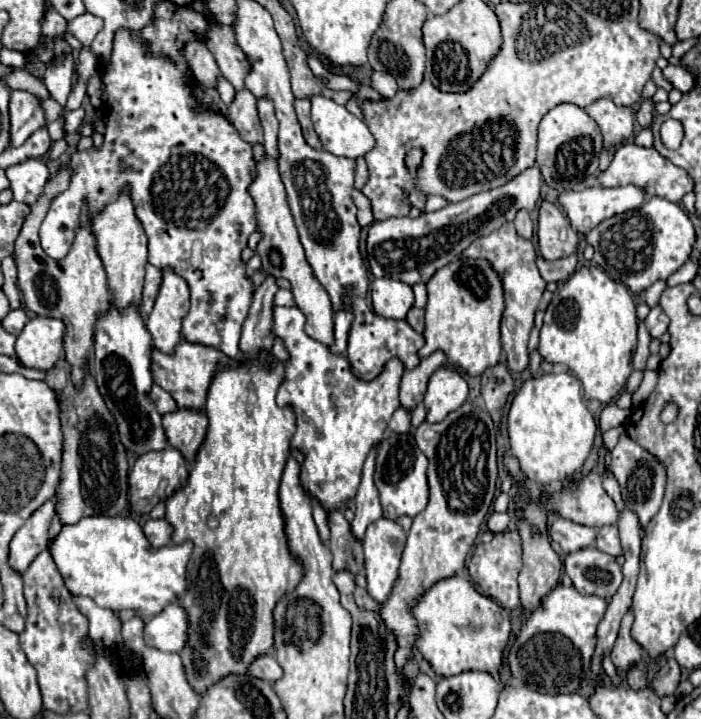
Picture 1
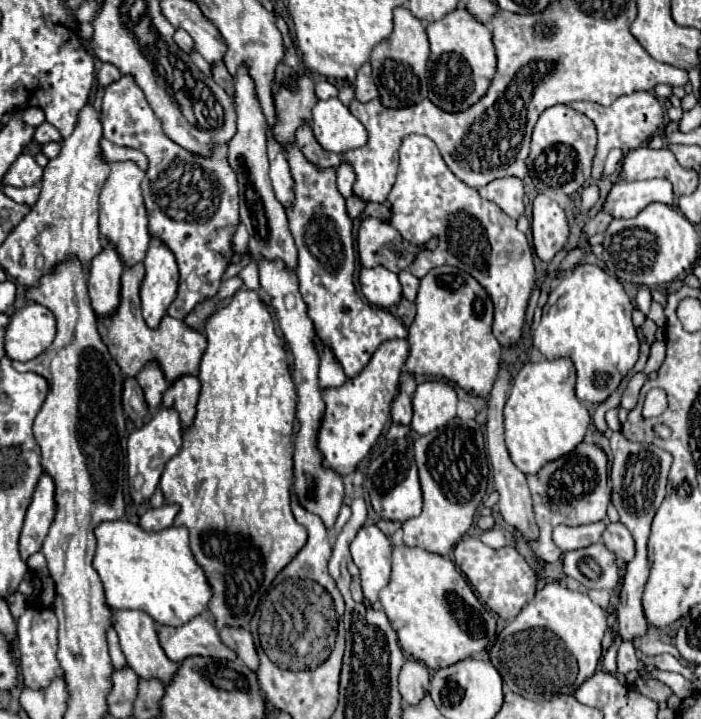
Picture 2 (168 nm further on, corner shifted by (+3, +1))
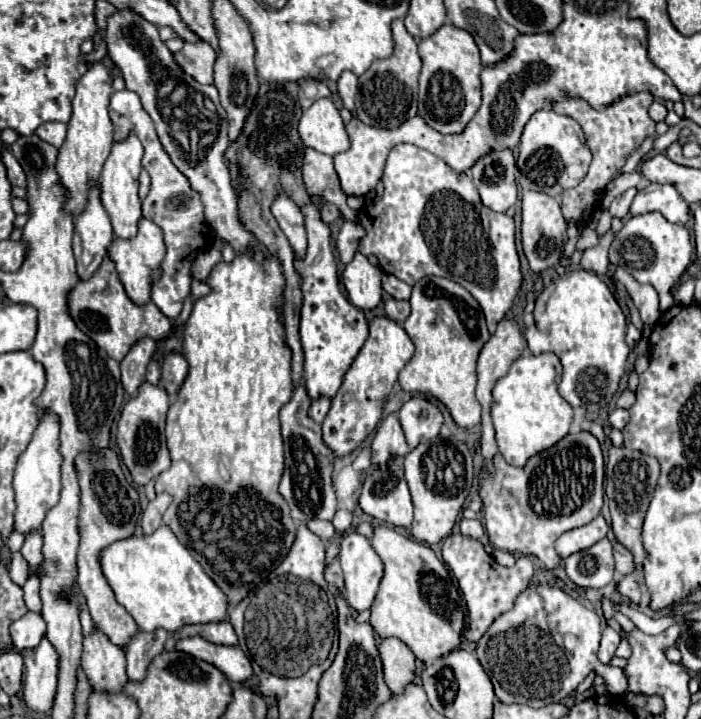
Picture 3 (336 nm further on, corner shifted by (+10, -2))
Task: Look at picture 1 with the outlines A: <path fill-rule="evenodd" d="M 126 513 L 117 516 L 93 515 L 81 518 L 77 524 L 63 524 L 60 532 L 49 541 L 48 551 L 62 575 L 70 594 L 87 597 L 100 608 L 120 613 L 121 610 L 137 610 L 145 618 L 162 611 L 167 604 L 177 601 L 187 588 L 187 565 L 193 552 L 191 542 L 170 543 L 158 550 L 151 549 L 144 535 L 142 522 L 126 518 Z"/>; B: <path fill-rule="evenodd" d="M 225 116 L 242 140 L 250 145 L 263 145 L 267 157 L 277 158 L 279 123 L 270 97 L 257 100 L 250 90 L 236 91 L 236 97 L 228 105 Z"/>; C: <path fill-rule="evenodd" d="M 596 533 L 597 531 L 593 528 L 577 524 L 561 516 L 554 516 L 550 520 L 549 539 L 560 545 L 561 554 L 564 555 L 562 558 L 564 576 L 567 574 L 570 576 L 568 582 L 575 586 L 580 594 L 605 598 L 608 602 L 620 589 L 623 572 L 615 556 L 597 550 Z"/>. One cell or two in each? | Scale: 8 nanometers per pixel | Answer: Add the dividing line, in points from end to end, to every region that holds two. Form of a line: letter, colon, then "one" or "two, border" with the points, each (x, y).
A: one
B: two, border (258, 100), (256, 108), (262, 129), (263, 144)
C: two, border (594, 545), (587, 545), (564, 555)

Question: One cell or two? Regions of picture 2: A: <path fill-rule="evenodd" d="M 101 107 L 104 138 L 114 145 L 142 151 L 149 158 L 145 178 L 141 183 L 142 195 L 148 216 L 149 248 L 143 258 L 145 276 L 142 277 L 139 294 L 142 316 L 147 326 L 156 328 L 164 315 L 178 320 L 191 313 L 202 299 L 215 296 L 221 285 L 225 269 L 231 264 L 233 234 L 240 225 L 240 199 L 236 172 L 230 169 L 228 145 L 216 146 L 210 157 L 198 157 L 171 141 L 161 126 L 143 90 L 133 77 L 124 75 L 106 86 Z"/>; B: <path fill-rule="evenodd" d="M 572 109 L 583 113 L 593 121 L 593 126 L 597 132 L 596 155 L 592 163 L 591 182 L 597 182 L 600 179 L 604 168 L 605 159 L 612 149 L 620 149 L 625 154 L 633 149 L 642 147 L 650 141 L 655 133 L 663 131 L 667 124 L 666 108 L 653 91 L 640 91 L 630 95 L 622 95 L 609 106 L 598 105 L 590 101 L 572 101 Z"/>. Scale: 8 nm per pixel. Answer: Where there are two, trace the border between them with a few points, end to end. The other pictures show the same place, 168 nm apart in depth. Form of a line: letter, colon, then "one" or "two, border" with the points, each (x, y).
A: two, border (150, 234), (156, 235), (174, 254), (178, 269), (176, 294), (166, 308), (166, 314)
B: one

